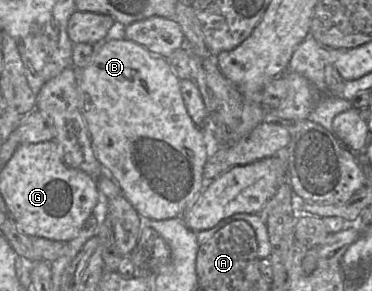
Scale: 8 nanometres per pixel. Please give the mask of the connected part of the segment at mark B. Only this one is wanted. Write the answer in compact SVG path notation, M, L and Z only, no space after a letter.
M125 36L108 38L97 46L97 52L88 65L84 67L73 67L73 71L78 92L79 108L86 122L95 156L102 166L105 166L111 171L124 197L136 209L140 217L165 220L182 216L188 207L196 202L197 196L206 184L203 170L209 156L203 133L192 121L184 104L180 90L181 80L173 72L167 58L150 52L144 46L125 38Z

